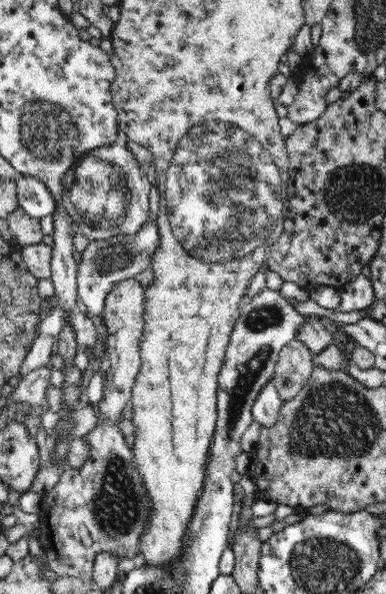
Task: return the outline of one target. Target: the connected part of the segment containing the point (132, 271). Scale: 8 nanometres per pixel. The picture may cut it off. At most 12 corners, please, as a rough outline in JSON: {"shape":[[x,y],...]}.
{"shape":[[159,230],[92,240],[78,264],[78,297],[103,312],[115,281],[152,264]]}

